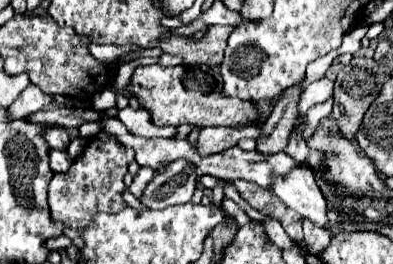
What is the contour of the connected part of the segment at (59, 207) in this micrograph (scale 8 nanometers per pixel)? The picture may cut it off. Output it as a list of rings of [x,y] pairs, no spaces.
[[[100,131],[92,139],[86,141],[84,151],[70,165],[70,171],[56,173],[50,181],[48,189],[48,205],[54,221],[62,221],[66,227],[82,229],[94,215],[98,213],[118,213],[126,207],[122,193],[126,189],[124,175],[128,173],[128,165],[134,161],[134,151],[118,143],[106,131]]]

